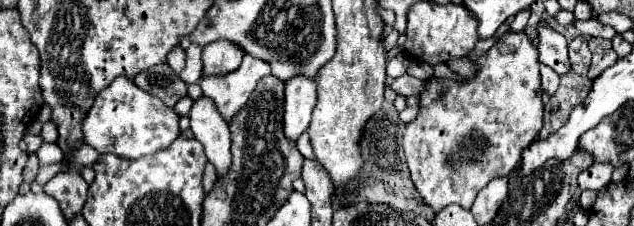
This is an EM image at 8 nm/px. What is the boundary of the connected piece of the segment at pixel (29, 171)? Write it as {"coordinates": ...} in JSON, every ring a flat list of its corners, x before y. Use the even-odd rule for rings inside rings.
{"coordinates":[[35,153,29,155,26,166,23,171,23,180,27,183,32,183,39,170,39,160]]}

